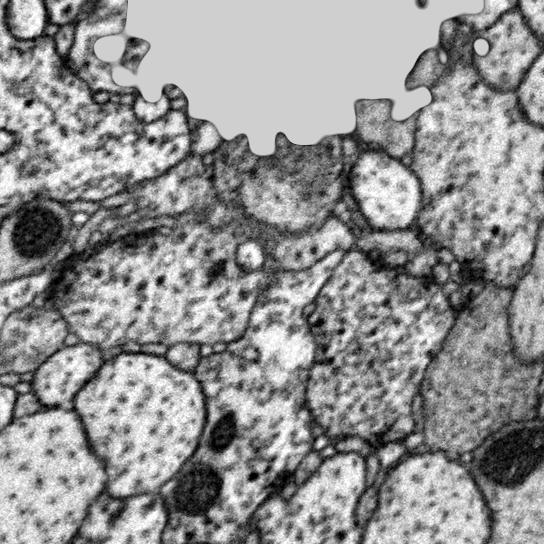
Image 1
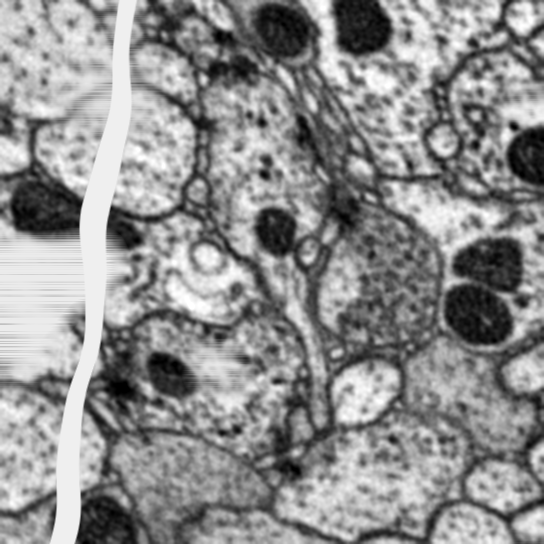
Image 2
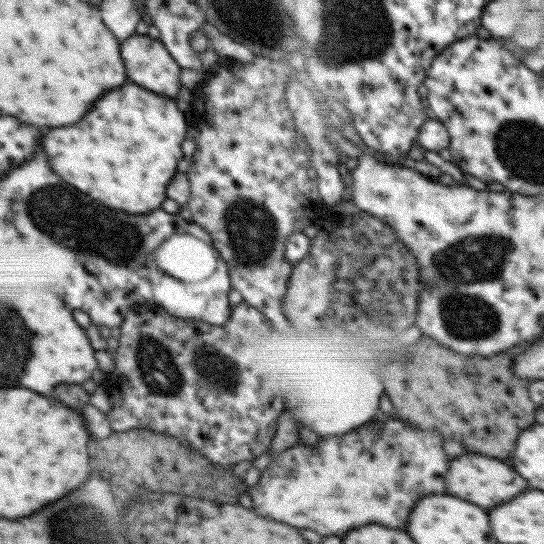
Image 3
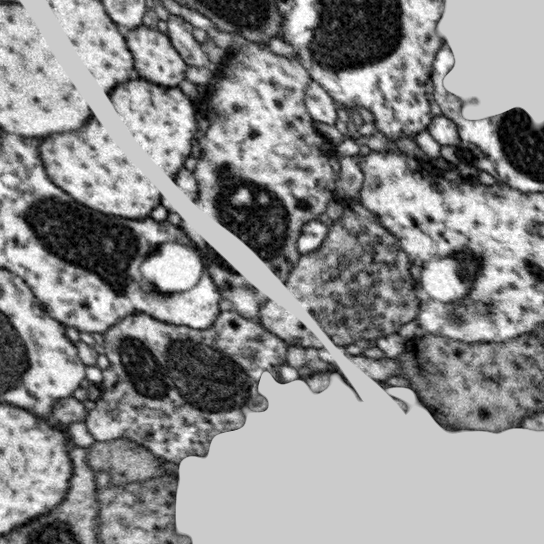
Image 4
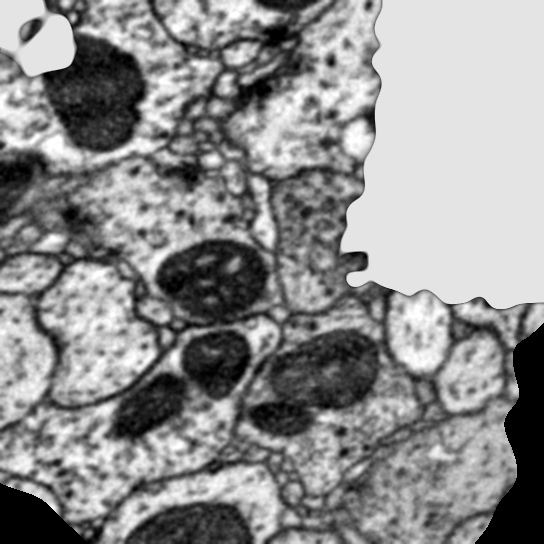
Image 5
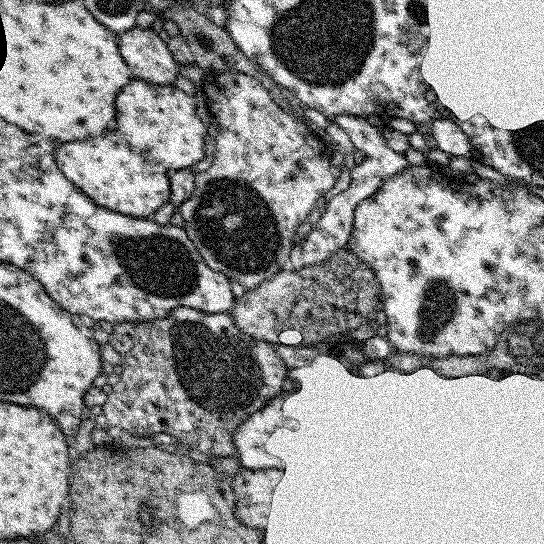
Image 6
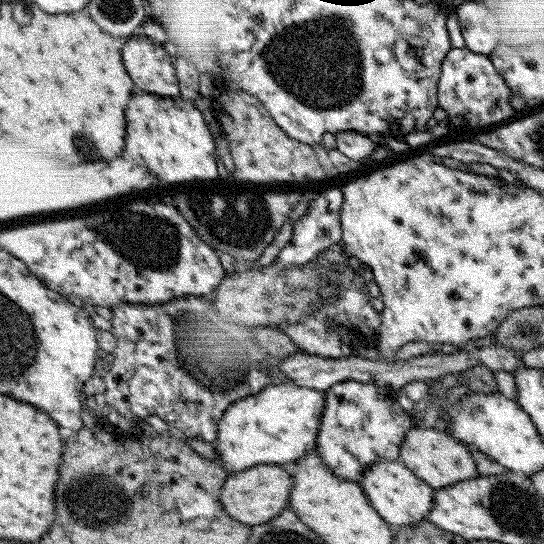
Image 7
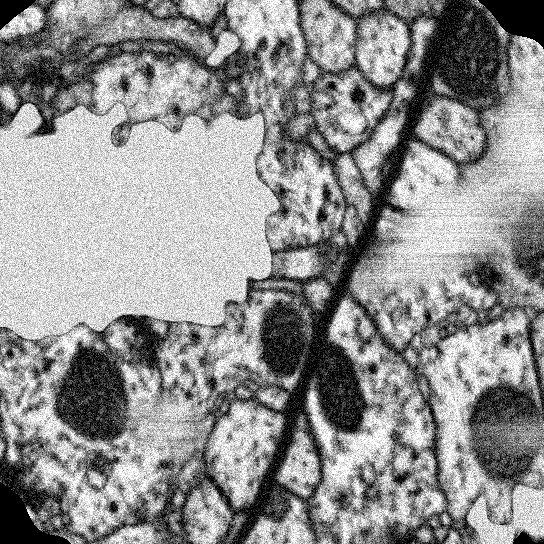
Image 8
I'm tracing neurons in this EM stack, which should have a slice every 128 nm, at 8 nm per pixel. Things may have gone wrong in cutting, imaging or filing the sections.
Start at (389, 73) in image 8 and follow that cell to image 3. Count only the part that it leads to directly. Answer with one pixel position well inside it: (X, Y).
(445, 524)

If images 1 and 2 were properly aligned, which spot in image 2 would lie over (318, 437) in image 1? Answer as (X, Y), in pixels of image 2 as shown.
(119, 330)

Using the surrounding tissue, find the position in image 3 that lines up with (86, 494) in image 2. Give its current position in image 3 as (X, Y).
(75, 492)

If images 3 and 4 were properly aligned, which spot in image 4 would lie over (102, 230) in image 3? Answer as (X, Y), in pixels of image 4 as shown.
(93, 237)

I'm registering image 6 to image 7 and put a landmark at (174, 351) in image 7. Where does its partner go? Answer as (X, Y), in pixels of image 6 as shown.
(178, 365)

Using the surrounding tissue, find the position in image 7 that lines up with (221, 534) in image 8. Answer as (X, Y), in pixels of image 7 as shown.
(128, 64)

